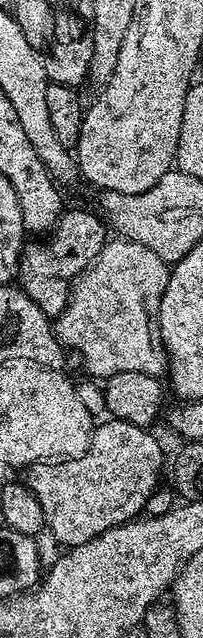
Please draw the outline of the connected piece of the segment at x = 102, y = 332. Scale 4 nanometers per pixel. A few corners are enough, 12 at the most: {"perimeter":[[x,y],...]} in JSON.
{"perimeter":[[116,236],[56,337],[93,379],[160,376],[169,263]]}

